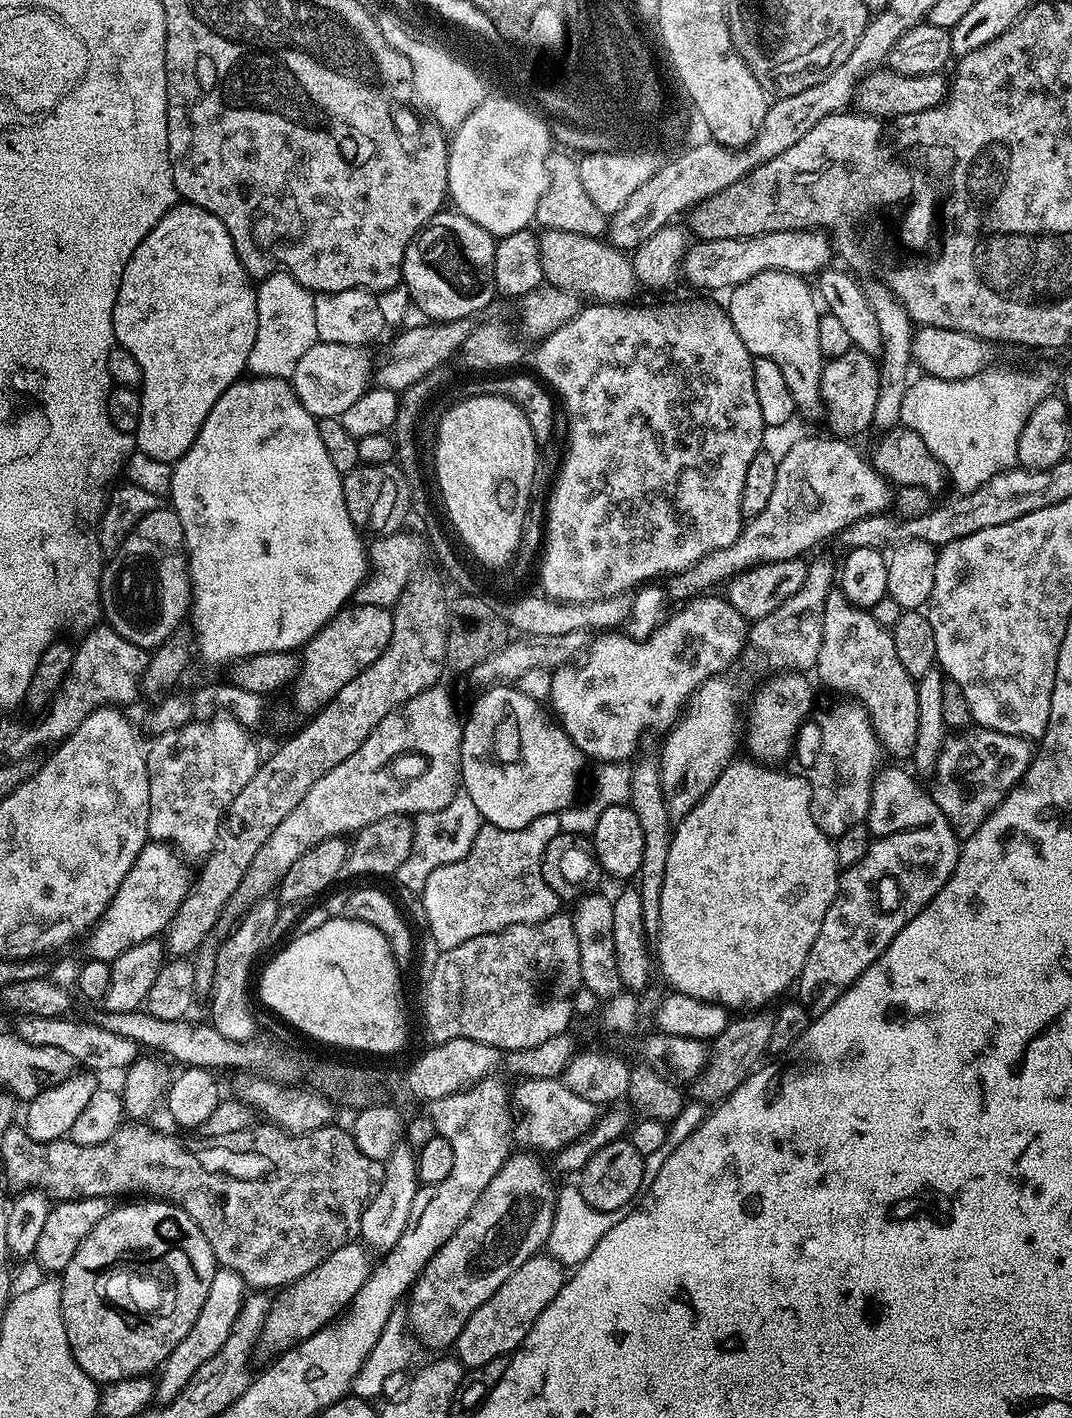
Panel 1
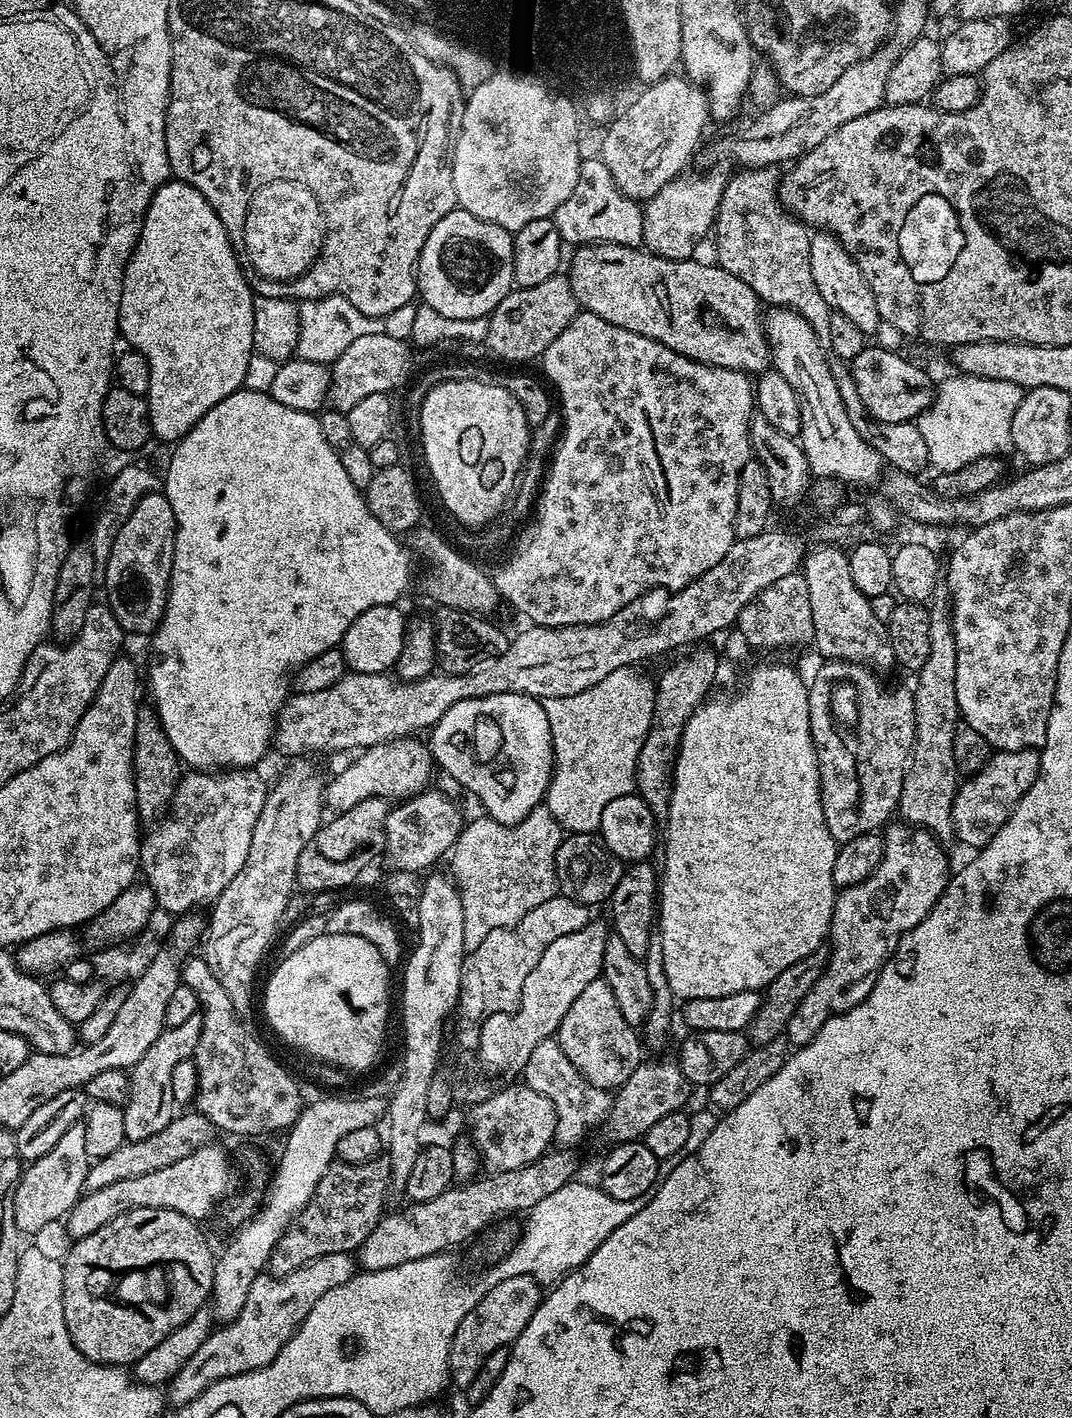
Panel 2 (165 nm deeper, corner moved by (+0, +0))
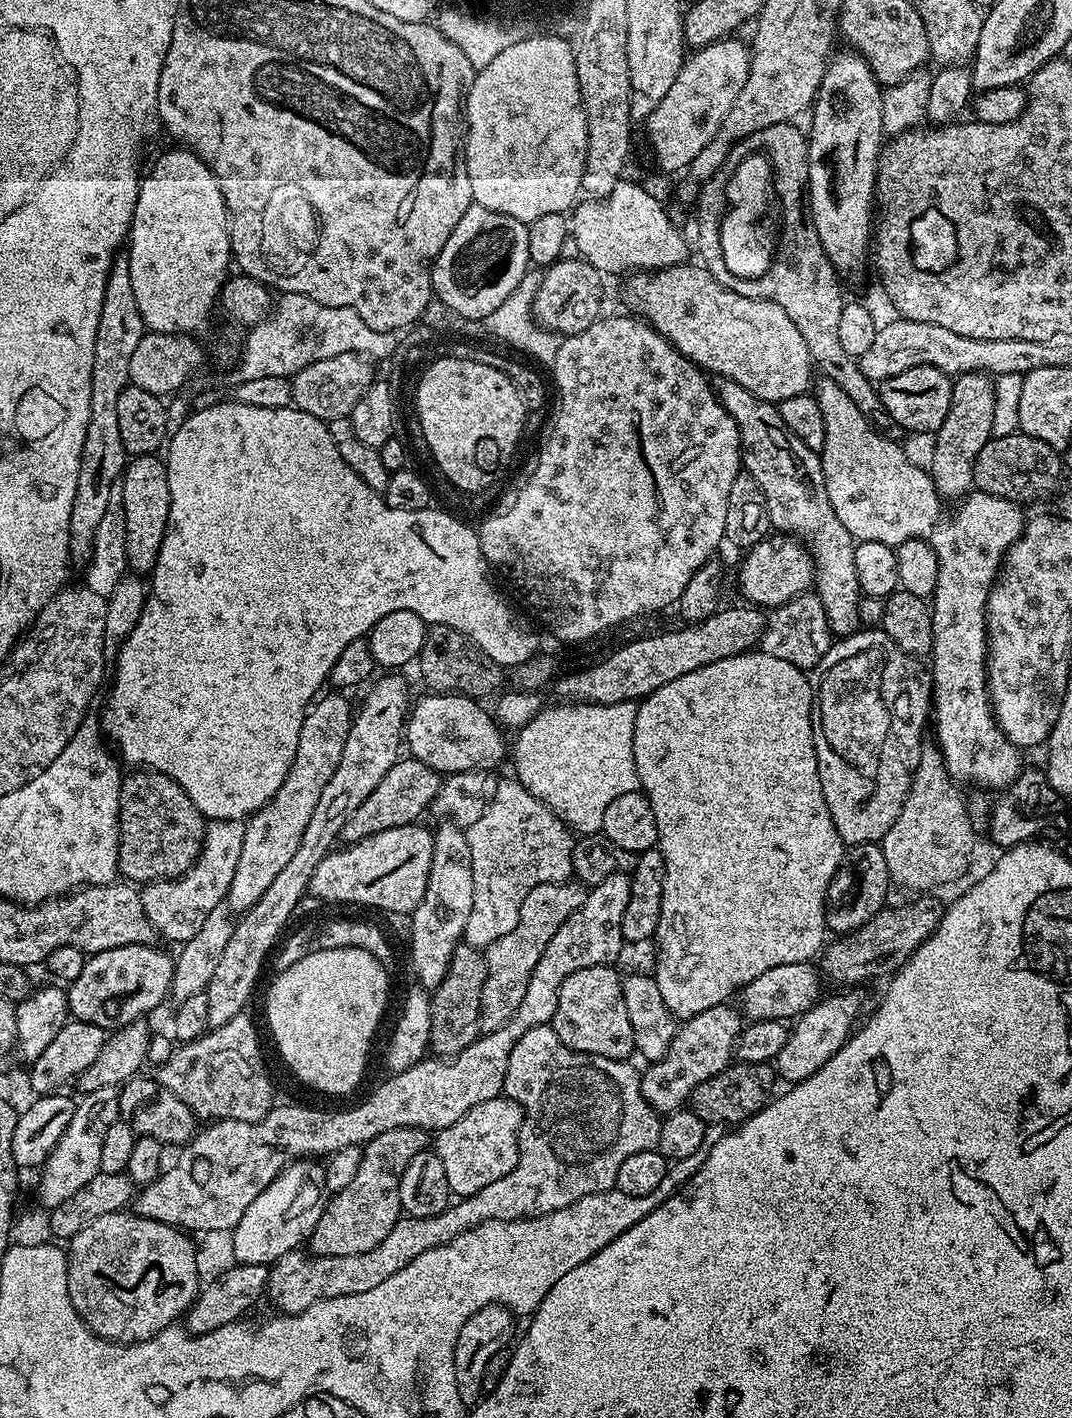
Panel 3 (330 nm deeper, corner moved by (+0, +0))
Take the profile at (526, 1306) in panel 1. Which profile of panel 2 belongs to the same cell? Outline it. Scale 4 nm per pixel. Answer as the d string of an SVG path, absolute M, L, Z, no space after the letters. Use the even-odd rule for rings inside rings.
M515 1276L498 1282L458 1322L458 1330L454 1330L454 1342L450 1342L450 1358L448 1359L448 1378L460 1390L467 1390L470 1382L482 1370L482 1362L494 1354L494 1350L508 1348L526 1330L526 1322L534 1318L534 1310L538 1310L542 1299L542 1285L533 1276Z

